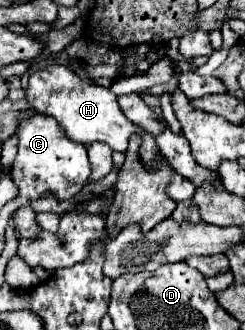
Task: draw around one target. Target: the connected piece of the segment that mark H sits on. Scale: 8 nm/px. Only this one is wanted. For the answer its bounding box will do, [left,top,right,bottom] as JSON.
[26,64,160,168]

